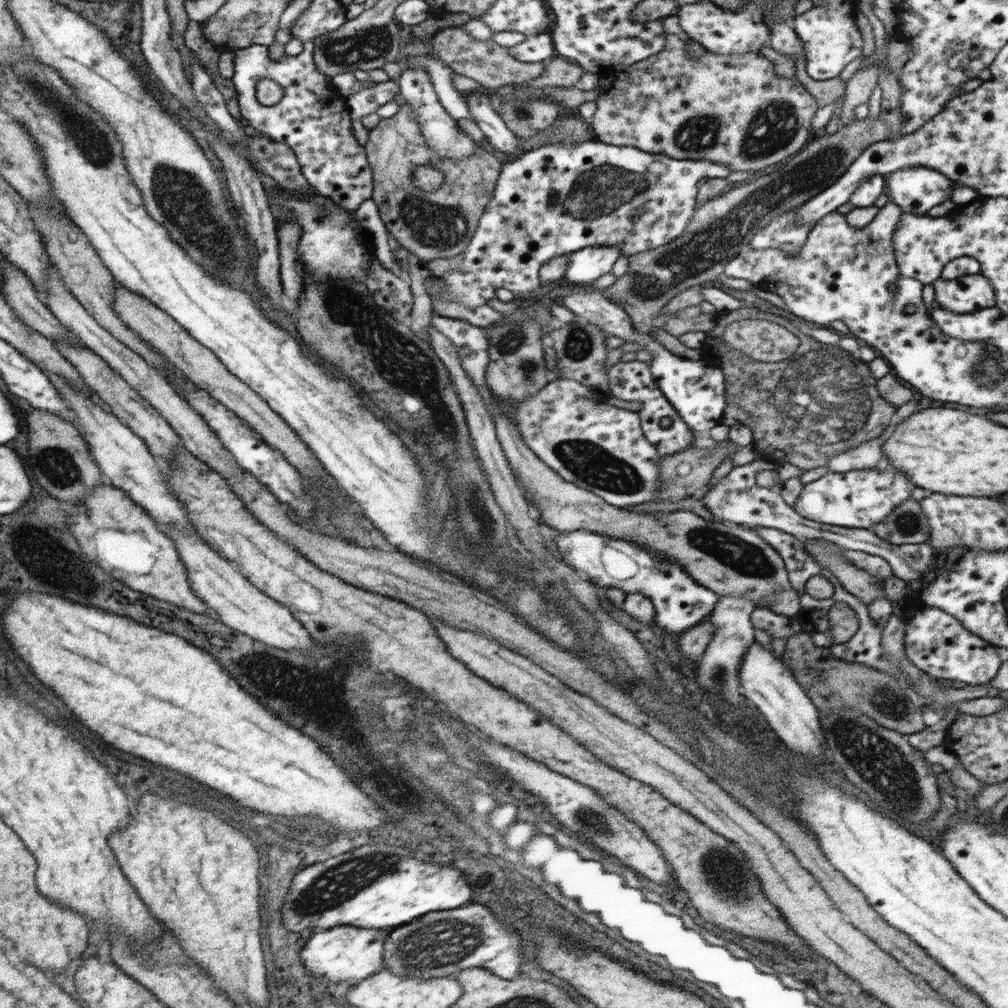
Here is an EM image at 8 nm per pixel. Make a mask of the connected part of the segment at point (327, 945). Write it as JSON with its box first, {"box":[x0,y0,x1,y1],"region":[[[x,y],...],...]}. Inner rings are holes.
{"box":[299,926,392,986],"region":[[[336,926],[324,932],[313,933],[299,953],[300,962],[315,978],[328,982],[346,982],[356,986],[358,982],[383,970],[383,938],[392,930],[382,928],[358,928]]]}

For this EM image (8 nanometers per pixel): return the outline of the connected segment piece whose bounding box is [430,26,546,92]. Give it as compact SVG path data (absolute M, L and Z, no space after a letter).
M462 26L447 27L439 29L436 35L430 40L437 56L442 59L455 73L462 74L476 80L482 89L493 91L504 84L522 85L538 78L545 69L546 62L523 63L510 56L508 48L498 45L492 39L478 41L468 35Z

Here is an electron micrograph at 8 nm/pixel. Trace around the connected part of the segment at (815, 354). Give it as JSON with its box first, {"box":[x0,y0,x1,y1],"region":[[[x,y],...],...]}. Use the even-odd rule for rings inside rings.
{"box":[700,306,896,471],"region":[[[744,306],[735,311],[722,313],[716,326],[707,333],[700,348],[701,355],[713,367],[718,367],[724,375],[726,405],[737,405],[753,418],[750,423],[753,440],[759,452],[784,456],[774,458],[776,462],[786,462],[804,471],[816,467],[824,467],[830,458],[841,452],[857,447],[867,440],[879,437],[884,428],[892,422],[896,412],[893,404],[886,402],[878,392],[877,379],[870,372],[868,363],[861,361],[856,354],[842,350],[840,347],[824,346],[821,342],[812,340],[787,319],[772,313],[761,313],[757,308]],[[740,320],[760,320],[774,322],[799,337],[799,347],[790,358],[780,362],[762,362],[732,348],[723,338],[724,329],[732,322]]]}

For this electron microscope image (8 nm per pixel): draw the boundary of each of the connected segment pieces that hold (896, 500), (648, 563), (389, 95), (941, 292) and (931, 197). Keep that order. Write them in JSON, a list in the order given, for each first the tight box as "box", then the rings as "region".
[{"box":[793,466,914,529],"region":[[[888,466],[883,471],[878,468],[854,469],[848,472],[829,472],[819,479],[807,483],[802,487],[802,492],[796,499],[793,509],[808,520],[833,525],[834,527],[866,528],[872,529],[875,524],[887,518],[897,506],[904,504],[911,498],[910,492],[914,490],[914,484],[908,480],[904,472],[898,468]]]},{"box":[555,529,719,634],"region":[[[580,529],[572,532],[560,532],[555,536],[556,546],[562,555],[563,560],[575,570],[582,570],[588,574],[592,582],[603,586],[604,589],[620,588],[627,595],[639,592],[651,599],[655,608],[657,626],[667,633],[683,634],[689,628],[702,622],[704,616],[708,616],[715,610],[719,595],[705,586],[698,584],[678,563],[673,563],[662,557],[655,557],[650,551],[642,548],[639,544],[619,539],[618,537],[607,537],[602,533],[595,533],[589,530]]]},{"box":[347,80,399,147],"region":[[[388,80],[388,82],[380,82],[380,84],[372,88],[360,90],[360,92],[347,98],[350,121],[352,121],[352,133],[362,147],[365,147],[370,131],[363,126],[361,122],[362,116],[373,112],[376,113],[382,105],[386,105],[388,101],[394,100],[395,92],[399,92],[397,82]]]},{"box":[932,274,995,314],"region":[[[982,274],[959,276],[952,280],[944,280],[940,277],[932,283],[932,286],[935,294],[935,302],[944,311],[956,314],[968,314],[991,308],[995,305],[994,287]]]},{"box":[886,167,956,216],"region":[[[926,167],[900,169],[886,177],[886,195],[904,213],[926,216],[930,209],[952,200],[956,182]]]}]

